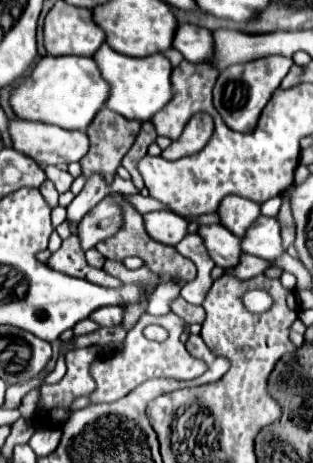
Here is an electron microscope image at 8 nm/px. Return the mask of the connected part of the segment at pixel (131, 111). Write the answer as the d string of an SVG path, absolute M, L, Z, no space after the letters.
M102 45L98 53L92 57L98 67L102 69L102 75L106 75L106 81L110 81L112 91L110 91L110 101L106 101L106 107L124 115L126 119L136 119L136 121L150 121L158 111L162 111L170 101L172 101L172 63L164 55L154 55L154 57L126 57L116 53L110 45Z

